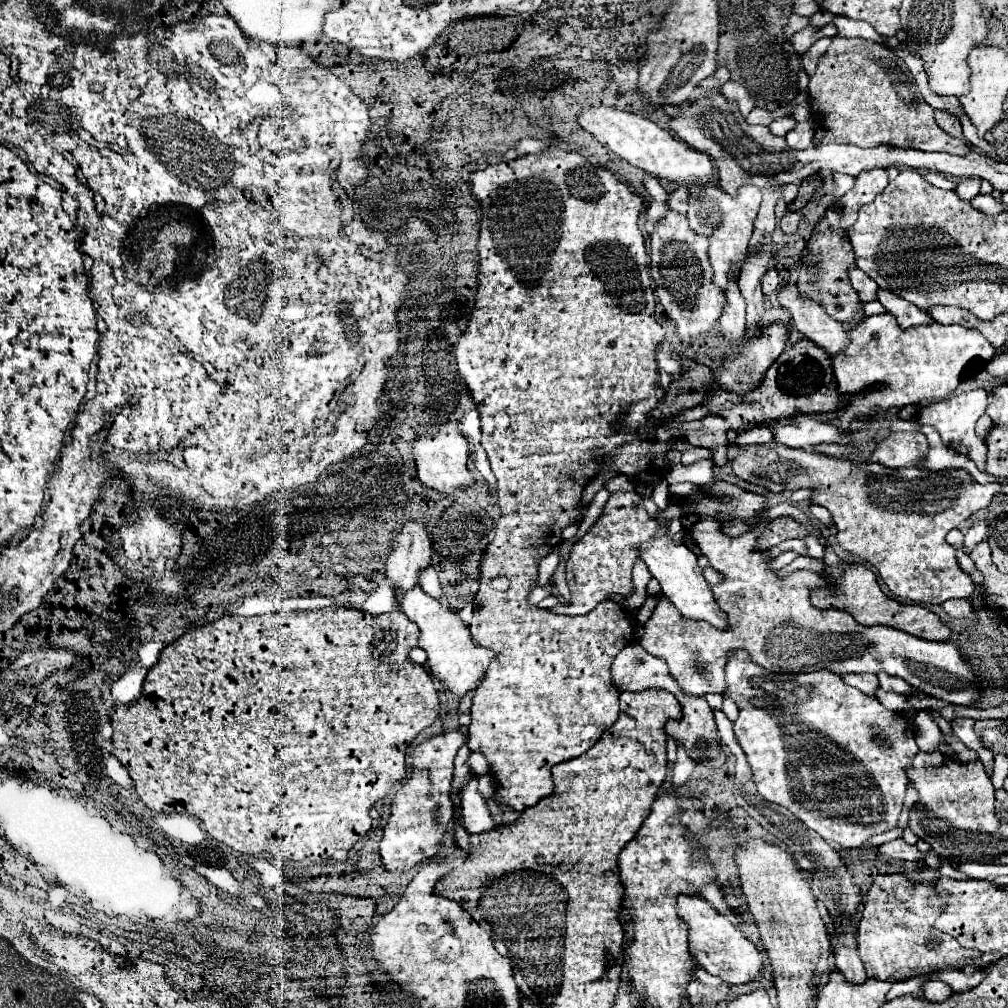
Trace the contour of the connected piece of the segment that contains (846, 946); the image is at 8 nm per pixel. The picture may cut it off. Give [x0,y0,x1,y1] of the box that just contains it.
[836,934,866,985]

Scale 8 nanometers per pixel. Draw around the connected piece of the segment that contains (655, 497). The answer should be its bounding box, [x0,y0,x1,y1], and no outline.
[651,479,669,510]

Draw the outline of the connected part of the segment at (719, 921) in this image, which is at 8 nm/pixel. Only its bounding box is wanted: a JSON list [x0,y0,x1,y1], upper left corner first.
[678,895,764,985]

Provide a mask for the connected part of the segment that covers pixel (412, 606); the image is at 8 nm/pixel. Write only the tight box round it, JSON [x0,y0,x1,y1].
[398,585,492,695]

